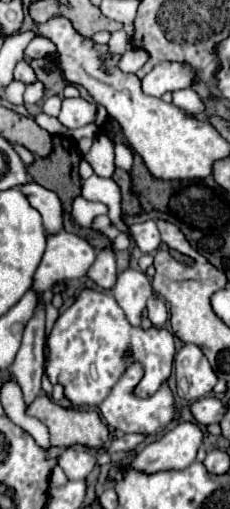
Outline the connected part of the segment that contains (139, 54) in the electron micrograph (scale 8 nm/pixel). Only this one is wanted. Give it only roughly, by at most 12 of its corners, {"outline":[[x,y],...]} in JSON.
{"outline":[[133,47],[121,57],[125,73],[137,73],[147,61],[149,53]]}

